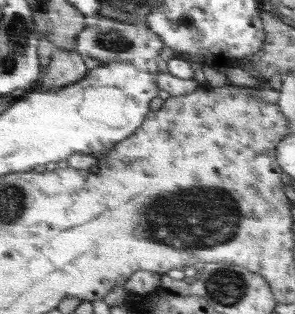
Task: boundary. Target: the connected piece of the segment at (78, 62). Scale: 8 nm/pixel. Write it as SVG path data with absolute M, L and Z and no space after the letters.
M73 48L59 49L53 53L39 89L60 89L86 77L87 66Z

